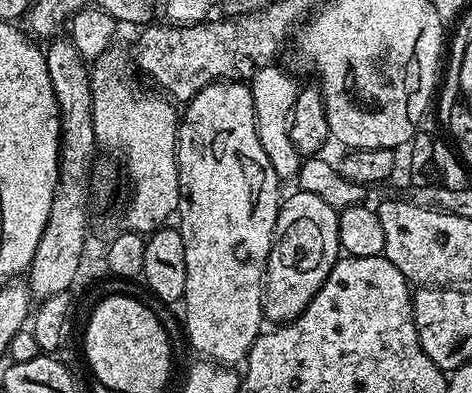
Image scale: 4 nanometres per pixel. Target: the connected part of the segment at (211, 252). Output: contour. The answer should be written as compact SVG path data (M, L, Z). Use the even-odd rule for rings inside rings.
M246 83L207 85L186 101L184 108L187 109L181 112L175 157L179 167L177 227L185 242L185 290L181 301L187 315L185 340L208 361L239 366L246 361L265 324L263 280L267 277L267 259L275 241L275 223L281 207L281 181L269 158L265 158L265 150L261 150L261 142L255 133L253 94Z

